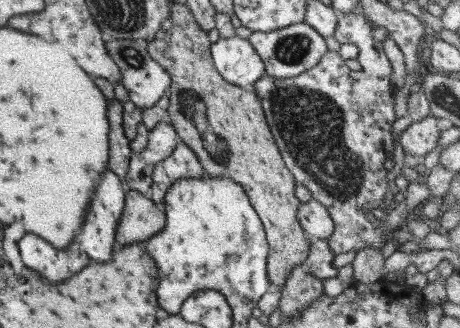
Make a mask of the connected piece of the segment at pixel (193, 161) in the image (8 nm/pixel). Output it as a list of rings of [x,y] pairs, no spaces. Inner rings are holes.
[[[180,142],[171,155],[154,166],[151,199],[161,206],[161,204],[164,204],[168,188],[175,184],[177,180],[185,178],[201,179],[206,175],[204,171],[198,156],[184,143]]]

